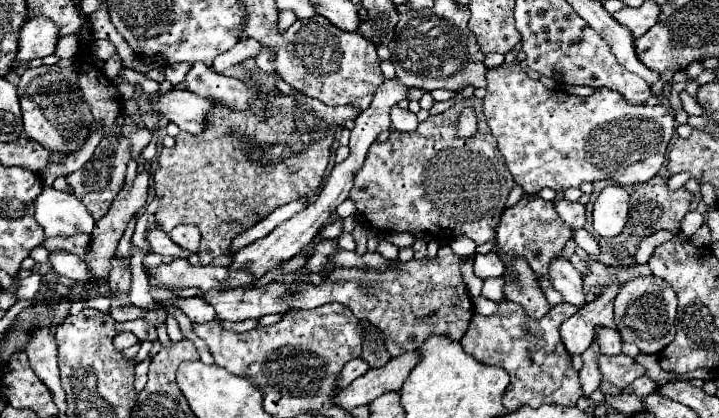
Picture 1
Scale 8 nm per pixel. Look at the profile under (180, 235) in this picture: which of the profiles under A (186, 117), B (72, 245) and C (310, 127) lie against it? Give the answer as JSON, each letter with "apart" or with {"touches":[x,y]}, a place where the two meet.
{"A":"apart","B":"apart","C":{"touches":[192,225]}}

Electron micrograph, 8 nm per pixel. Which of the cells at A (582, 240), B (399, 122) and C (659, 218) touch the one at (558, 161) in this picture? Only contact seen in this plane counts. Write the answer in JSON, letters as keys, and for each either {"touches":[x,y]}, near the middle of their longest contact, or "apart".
{"A":"apart","B":"apart","C":{"touches":[642,182]}}

